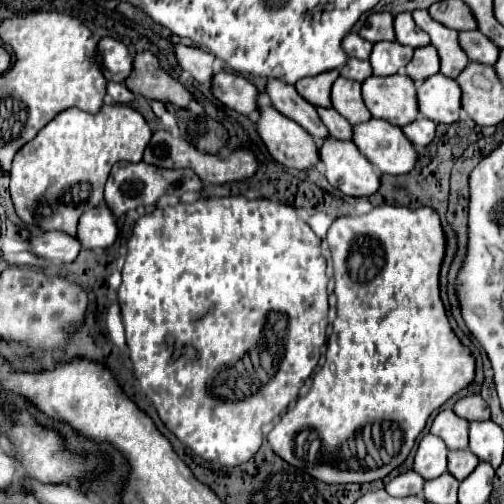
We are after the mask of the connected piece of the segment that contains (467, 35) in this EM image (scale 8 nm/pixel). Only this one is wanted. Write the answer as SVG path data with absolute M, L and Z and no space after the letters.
M460 31L458 43L470 61L492 65L498 57L498 47L488 41L488 37L484 37L480 31Z

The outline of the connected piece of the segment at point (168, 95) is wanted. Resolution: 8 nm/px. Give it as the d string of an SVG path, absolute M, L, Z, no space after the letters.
M150 51L138 53L134 57L134 69L126 81L126 87L136 95L154 101L168 101L180 109L188 109L192 101L190 91L164 73L158 59Z

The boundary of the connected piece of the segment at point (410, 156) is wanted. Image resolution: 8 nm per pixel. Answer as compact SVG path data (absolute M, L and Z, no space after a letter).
M370 119L352 127L352 141L380 173L402 175L416 163L416 151L400 127L384 119Z

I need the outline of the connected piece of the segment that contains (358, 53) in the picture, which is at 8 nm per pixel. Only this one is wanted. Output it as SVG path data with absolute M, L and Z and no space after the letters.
M348 33L342 39L342 49L348 53L348 57L356 57L356 59L368 59L368 53L372 51L372 43L364 41L360 35L356 33Z

